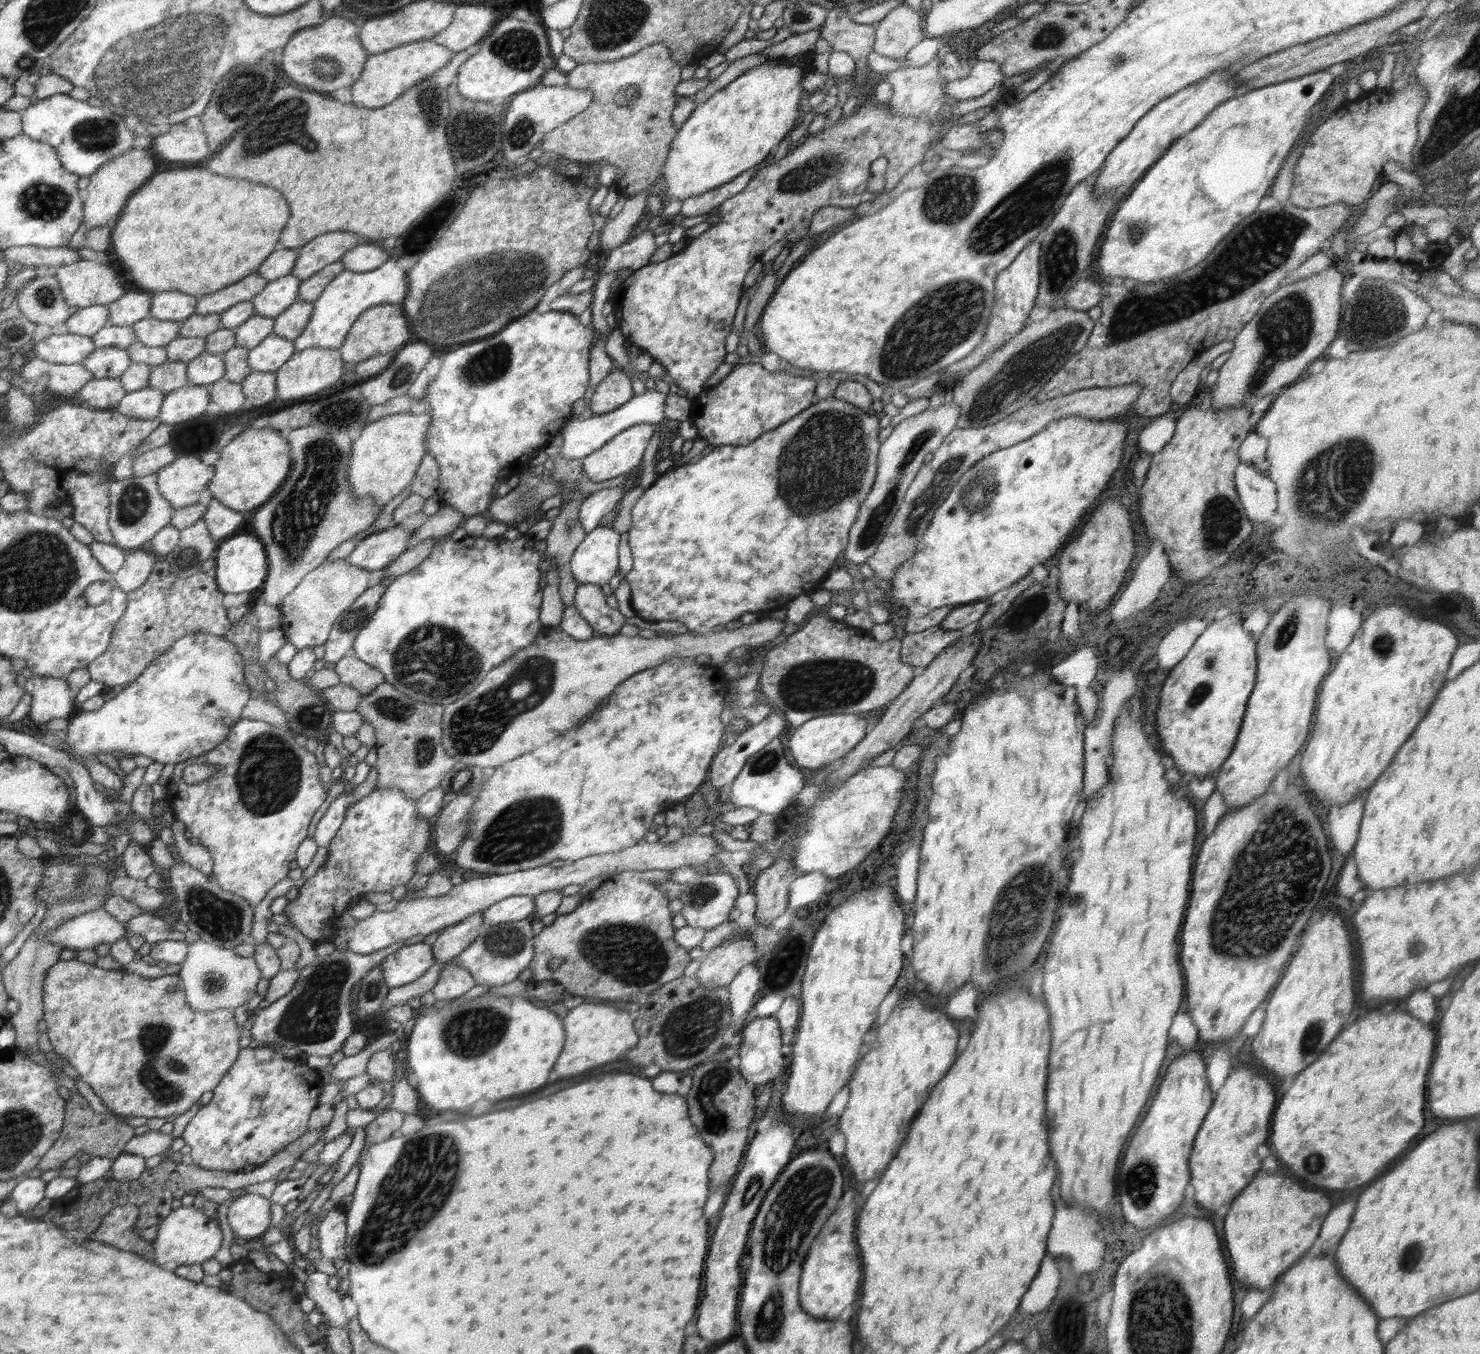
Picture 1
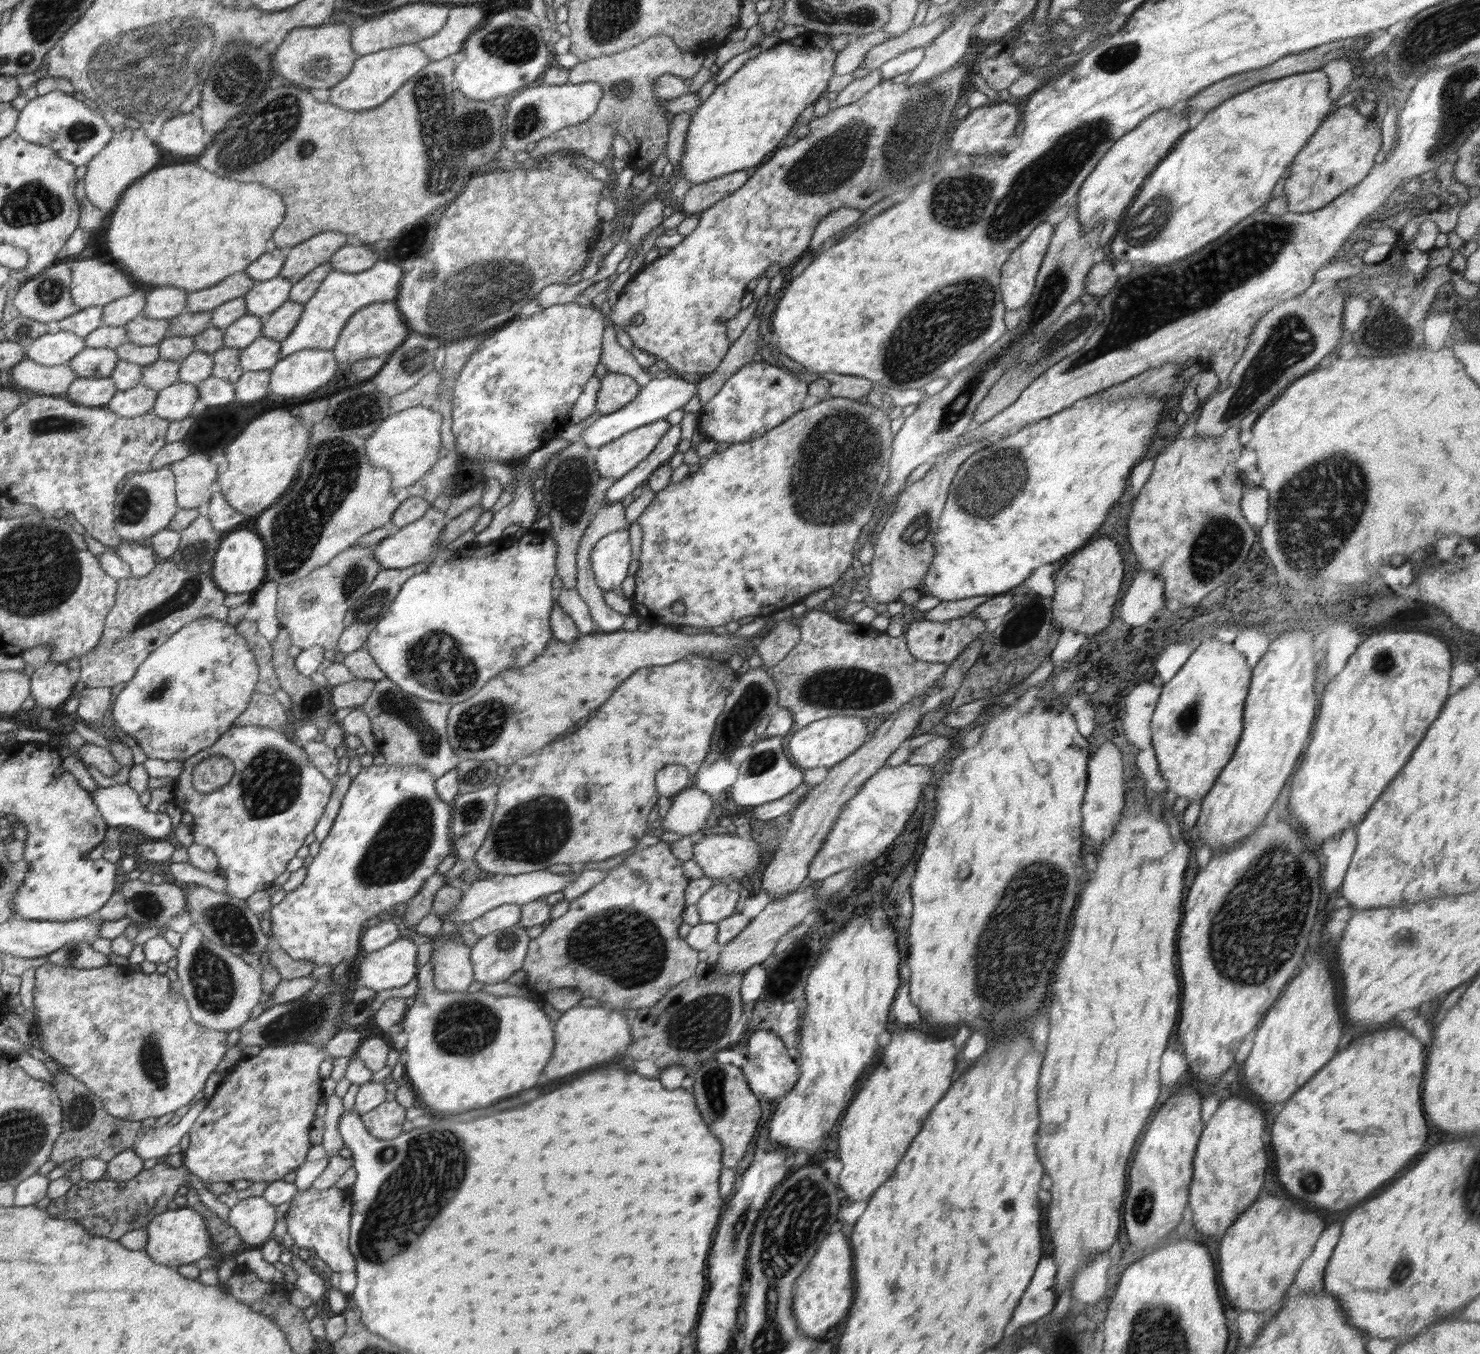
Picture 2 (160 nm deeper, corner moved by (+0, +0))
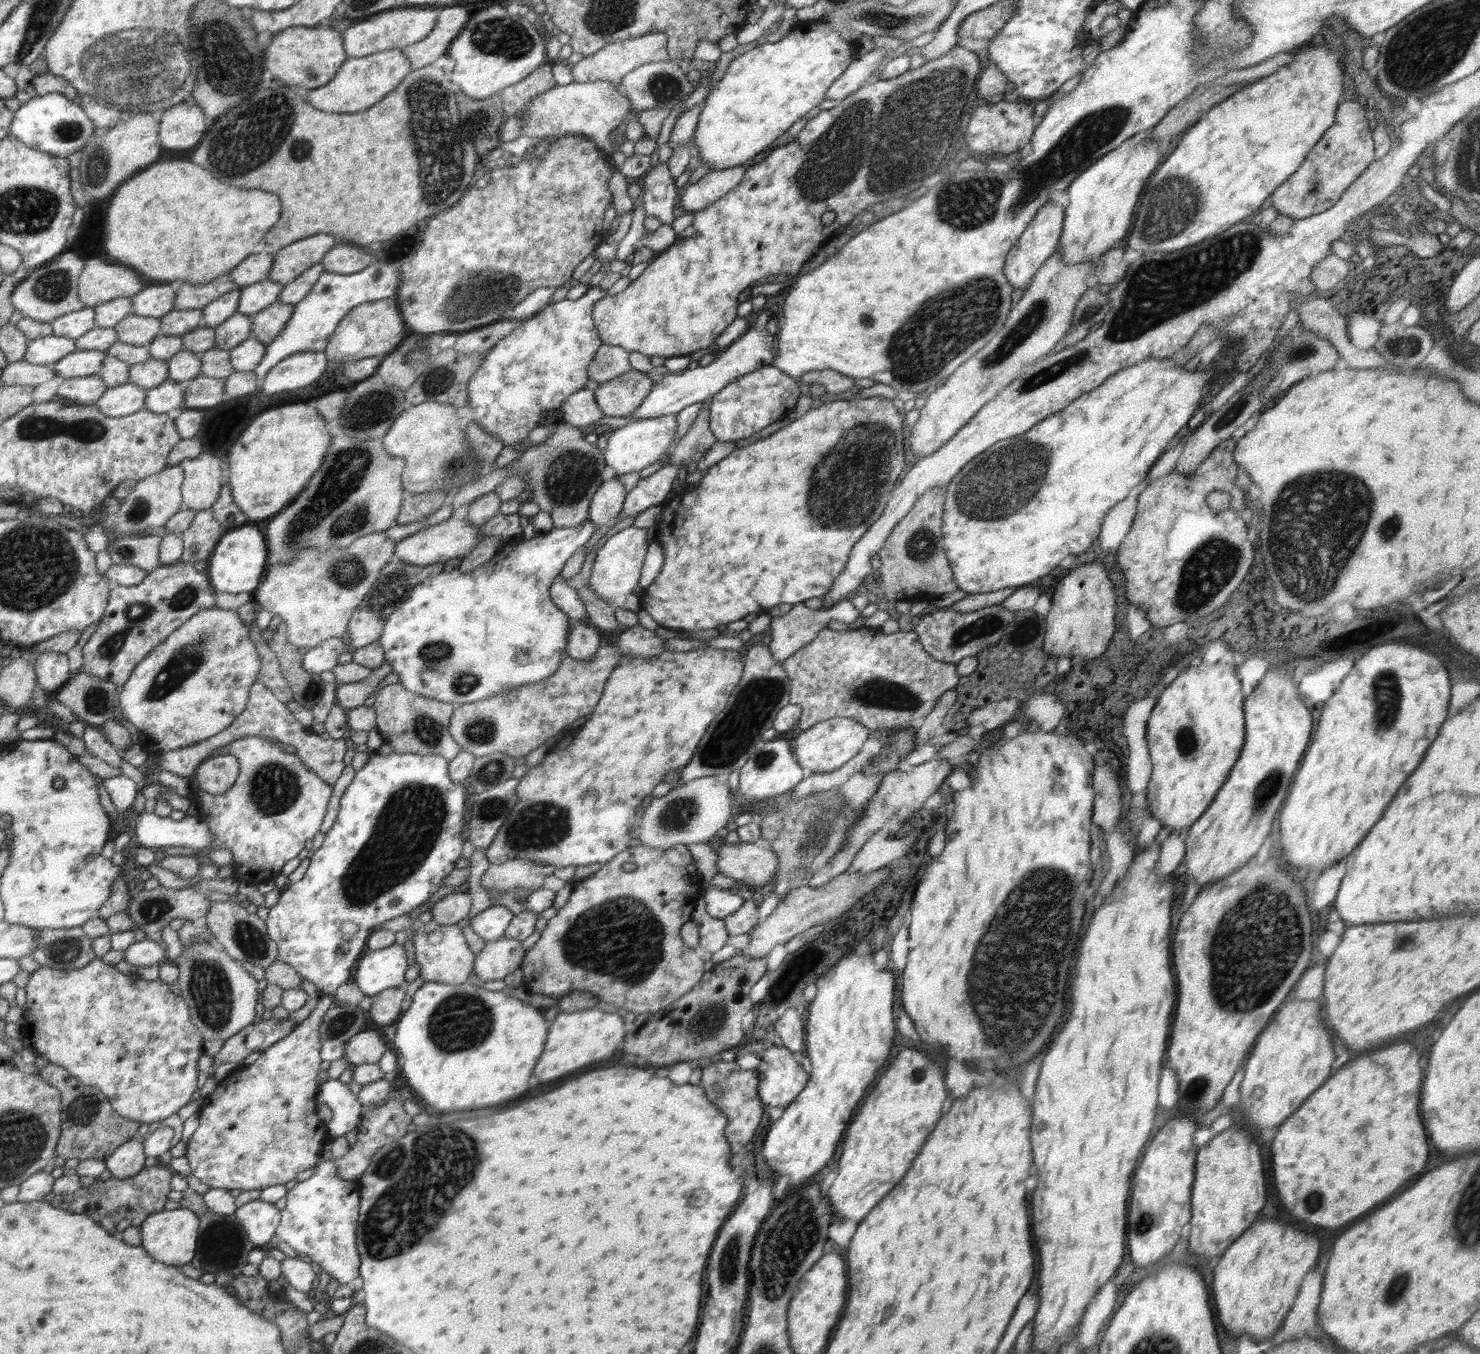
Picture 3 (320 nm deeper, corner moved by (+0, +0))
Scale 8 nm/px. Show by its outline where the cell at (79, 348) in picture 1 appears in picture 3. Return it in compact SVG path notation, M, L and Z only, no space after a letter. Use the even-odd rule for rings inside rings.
M54 334L35 338L27 347L24 359L37 365L51 365L78 350L74 338Z

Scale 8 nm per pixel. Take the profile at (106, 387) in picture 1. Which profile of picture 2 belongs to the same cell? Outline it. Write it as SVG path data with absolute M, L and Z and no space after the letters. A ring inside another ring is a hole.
M76 377L76 380L67 388L65 396L80 405L100 407L112 399L116 391L118 391L116 385L110 377Z

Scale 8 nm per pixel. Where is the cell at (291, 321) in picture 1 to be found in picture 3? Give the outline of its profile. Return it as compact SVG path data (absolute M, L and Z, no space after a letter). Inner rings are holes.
M278 300L267 309L250 315L252 328L250 336L267 345L278 336L283 326L290 320L294 304L284 304Z

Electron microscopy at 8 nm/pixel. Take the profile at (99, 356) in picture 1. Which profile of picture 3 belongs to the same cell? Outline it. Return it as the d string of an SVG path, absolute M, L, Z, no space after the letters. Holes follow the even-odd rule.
M78 349L76 352L57 360L52 364L52 367L56 376L62 380L78 378L79 376L90 376L100 370L106 356L105 351Z

